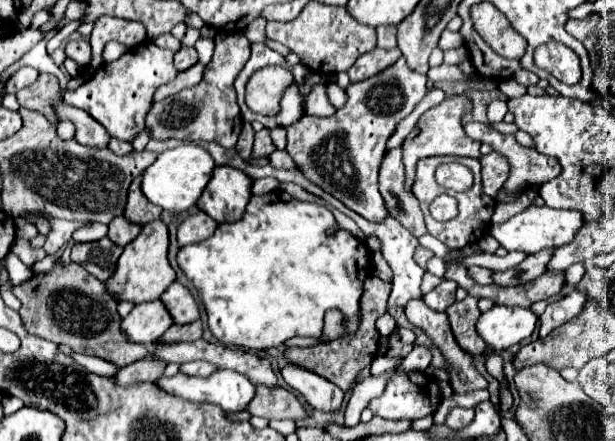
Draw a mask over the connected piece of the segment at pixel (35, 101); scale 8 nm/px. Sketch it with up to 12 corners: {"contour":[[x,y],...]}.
{"contour":[[40,73],[18,91],[22,107],[58,125],[54,103],[62,101],[58,79]]}

